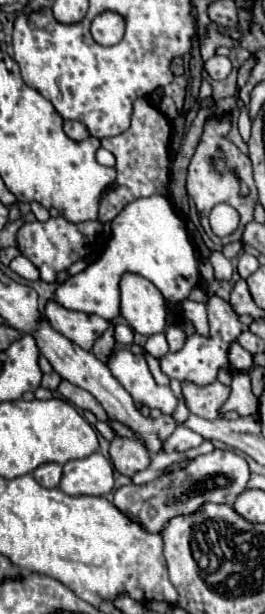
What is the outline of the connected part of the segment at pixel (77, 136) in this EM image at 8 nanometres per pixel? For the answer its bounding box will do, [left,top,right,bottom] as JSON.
[63,121,90,141]

